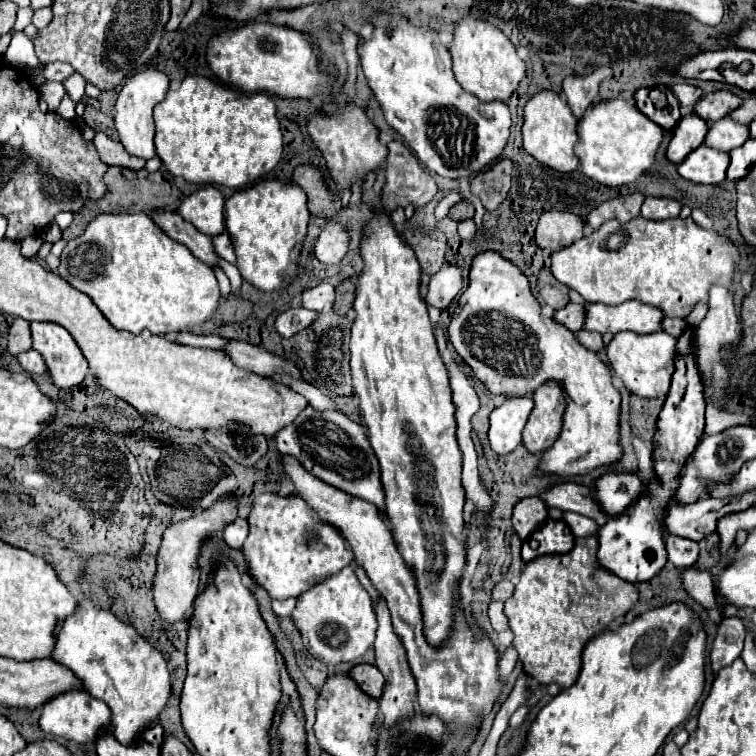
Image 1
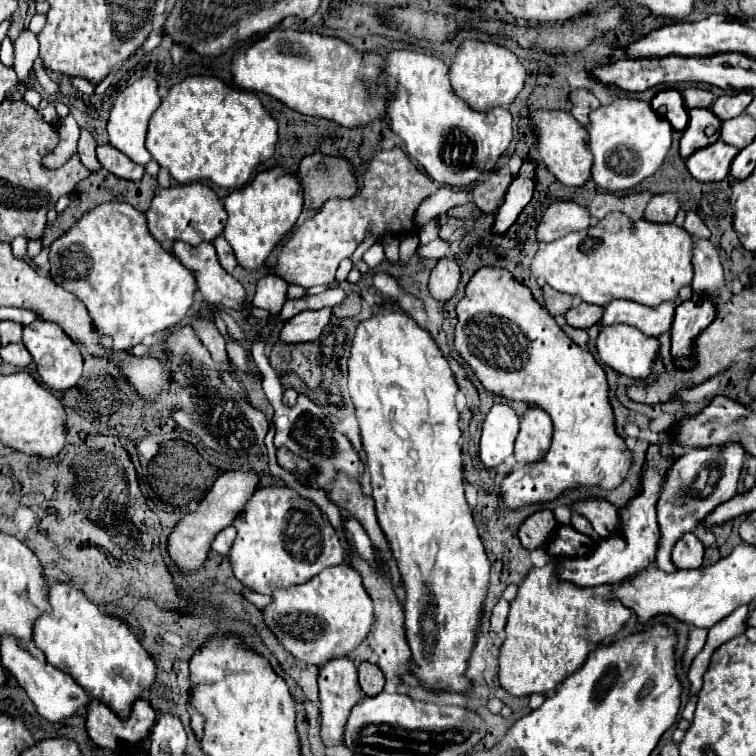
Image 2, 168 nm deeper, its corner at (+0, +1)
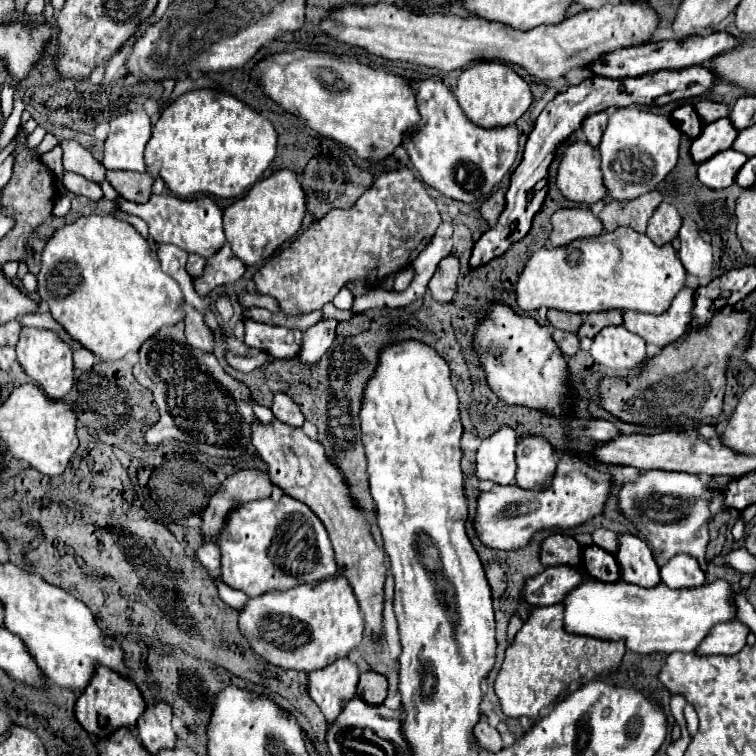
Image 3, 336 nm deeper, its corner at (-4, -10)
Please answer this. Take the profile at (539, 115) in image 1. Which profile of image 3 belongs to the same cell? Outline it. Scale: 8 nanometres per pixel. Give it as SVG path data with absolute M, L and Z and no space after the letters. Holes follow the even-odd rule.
M582 140L572 142L560 158L556 184L568 200L586 204L602 200L606 188L602 184L598 150Z

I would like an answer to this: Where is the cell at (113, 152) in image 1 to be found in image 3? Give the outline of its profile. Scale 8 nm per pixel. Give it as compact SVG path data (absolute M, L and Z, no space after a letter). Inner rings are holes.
M106 172L108 182L114 186L114 190L130 202L146 202L152 194L154 178L150 174L138 174L138 172Z

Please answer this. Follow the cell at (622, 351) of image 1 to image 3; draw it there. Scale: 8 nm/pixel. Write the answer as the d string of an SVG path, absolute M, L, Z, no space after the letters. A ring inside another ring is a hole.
M606 326L594 336L592 358L618 376L640 374L646 364L646 342L624 326Z

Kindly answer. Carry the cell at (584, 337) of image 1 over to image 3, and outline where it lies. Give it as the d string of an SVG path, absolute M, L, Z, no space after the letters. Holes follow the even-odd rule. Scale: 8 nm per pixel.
M554 330L552 334L554 334L556 344L560 346L560 350L562 350L566 356L574 356L574 354L580 350L580 340L578 340L576 334L572 334L572 332L568 334L568 332L564 332L564 330Z

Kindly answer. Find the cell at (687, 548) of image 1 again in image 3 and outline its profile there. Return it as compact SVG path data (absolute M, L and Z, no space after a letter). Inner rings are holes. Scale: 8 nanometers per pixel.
M678 554L660 568L662 582L670 588L694 588L704 584L704 570L698 560L688 554Z

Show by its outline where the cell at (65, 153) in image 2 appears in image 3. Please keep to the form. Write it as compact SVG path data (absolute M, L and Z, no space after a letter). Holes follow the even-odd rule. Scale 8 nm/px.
M56 146L56 148L50 150L50 152L46 152L46 154L42 156L42 162L48 162L48 164L52 166L52 172L54 172L58 178L64 174L64 166L62 166L62 148L60 148L60 146Z

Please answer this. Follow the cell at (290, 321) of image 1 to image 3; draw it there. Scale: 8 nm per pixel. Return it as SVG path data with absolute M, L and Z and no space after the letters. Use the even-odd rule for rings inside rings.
M320 320L318 324L310 326L304 332L302 338L302 346L298 352L298 360L306 362L306 364L314 364L322 358L322 354L332 346L334 342L334 330L336 330L336 320Z

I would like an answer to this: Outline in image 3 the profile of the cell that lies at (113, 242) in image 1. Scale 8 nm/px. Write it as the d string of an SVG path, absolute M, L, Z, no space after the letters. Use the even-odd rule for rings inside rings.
M82 216L74 224L54 232L42 252L38 294L48 302L52 316L64 326L64 330L104 360L120 360L128 352L138 352L160 328L184 320L184 294L178 282L162 272L156 252L152 252L140 232L126 220L114 216Z

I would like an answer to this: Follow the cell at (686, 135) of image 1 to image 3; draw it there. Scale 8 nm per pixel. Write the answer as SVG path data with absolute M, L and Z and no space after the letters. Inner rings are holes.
M728 118L716 120L712 124L704 124L700 136L690 146L690 156L696 164L702 164L714 154L728 150L736 140L736 136L738 136L738 130L732 128L732 122Z

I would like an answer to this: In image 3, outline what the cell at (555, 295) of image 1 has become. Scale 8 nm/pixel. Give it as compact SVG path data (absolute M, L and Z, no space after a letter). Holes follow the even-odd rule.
M548 310L548 322L554 328L566 330L566 332L576 332L582 324L582 316L580 314L572 314L572 312L560 312L560 310Z

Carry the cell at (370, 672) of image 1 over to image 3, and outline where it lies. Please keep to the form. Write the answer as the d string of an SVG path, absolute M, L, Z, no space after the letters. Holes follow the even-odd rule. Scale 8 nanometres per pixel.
M378 672L360 674L358 696L368 704L382 704L388 696L388 680Z

